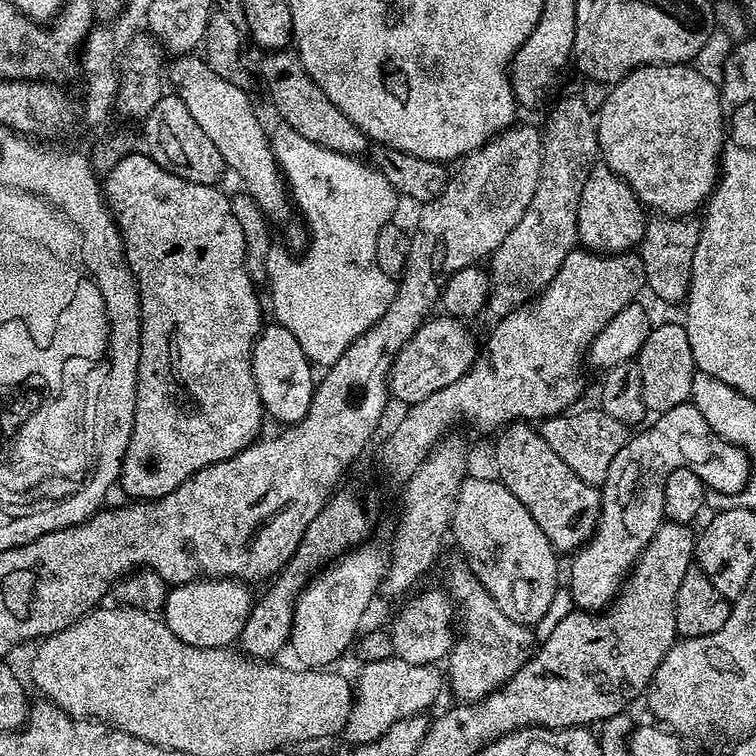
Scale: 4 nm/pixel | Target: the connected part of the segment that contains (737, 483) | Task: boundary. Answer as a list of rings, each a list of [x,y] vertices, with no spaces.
[[[680,403],[672,410],[672,436],[676,438],[676,464],[693,470],[703,480],[709,491],[735,496],[748,484],[752,465],[744,449],[728,443],[720,435],[714,434],[696,404]]]

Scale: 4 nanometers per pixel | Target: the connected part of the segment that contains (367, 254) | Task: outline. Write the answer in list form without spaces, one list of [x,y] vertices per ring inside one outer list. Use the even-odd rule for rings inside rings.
[[[280,122],[277,125],[270,132],[272,153],[280,167],[280,175],[284,177],[291,203],[304,219],[308,249],[304,256],[296,257],[280,246],[273,246],[266,258],[266,287],[272,299],[272,312],[276,315],[273,316],[275,323],[286,326],[286,330],[298,338],[302,354],[306,354],[313,365],[327,366],[338,362],[346,346],[386,314],[386,306],[396,296],[397,281],[378,270],[374,238],[378,238],[378,230],[395,217],[392,215],[396,212],[398,197],[390,182],[386,182],[386,178],[382,178],[382,174],[369,163],[362,164],[355,155],[326,150],[326,146],[318,146],[318,142],[309,142],[288,124]]]

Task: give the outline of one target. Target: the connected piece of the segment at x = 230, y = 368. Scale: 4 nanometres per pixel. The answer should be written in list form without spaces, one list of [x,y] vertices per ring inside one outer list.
[[[143,151],[131,152],[123,155],[107,170],[102,180],[102,191],[107,201],[108,211],[112,213],[116,227],[120,230],[120,241],[124,244],[124,257],[140,291],[140,317],[142,318],[142,354],[138,362],[134,426],[128,449],[124,451],[124,459],[120,465],[118,488],[121,488],[133,501],[147,502],[170,494],[196,472],[201,472],[209,464],[217,464],[238,454],[261,435],[260,423],[266,420],[266,413],[252,373],[252,347],[257,334],[260,333],[262,319],[260,320],[260,300],[256,297],[257,285],[250,278],[244,265],[242,229],[238,227],[238,222],[234,218],[229,193],[219,192],[221,189],[215,184],[186,182],[186,178],[178,178],[178,174],[170,174],[162,170],[162,166],[158,166],[158,162],[154,162]]]

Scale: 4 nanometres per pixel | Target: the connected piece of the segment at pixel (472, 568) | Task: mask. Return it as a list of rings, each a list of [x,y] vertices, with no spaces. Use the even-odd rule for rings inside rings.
[[[465,478],[462,481],[456,495],[456,504],[452,507],[450,536],[451,539],[456,539],[468,571],[478,582],[482,582],[490,598],[494,598],[498,610],[502,610],[506,618],[514,618],[514,622],[535,626],[551,610],[552,599],[556,596],[558,553],[550,546],[546,534],[542,534],[538,522],[534,522],[530,510],[526,510],[526,506],[522,506],[522,502],[518,502],[518,498],[514,498],[514,494],[510,494],[510,490],[506,490],[506,486],[499,479],[491,479]]]

